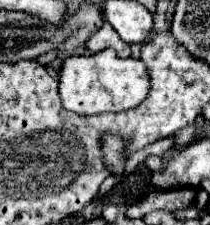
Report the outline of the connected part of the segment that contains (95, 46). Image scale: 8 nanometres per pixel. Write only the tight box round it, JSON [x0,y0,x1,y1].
[86,23,130,57]

